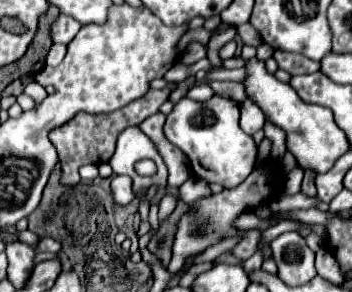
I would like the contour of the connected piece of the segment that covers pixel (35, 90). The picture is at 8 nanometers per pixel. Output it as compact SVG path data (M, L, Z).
M33 79L31 83L23 89L23 93L32 97L36 101L36 105L39 105L48 95L45 88L39 85L35 79Z

